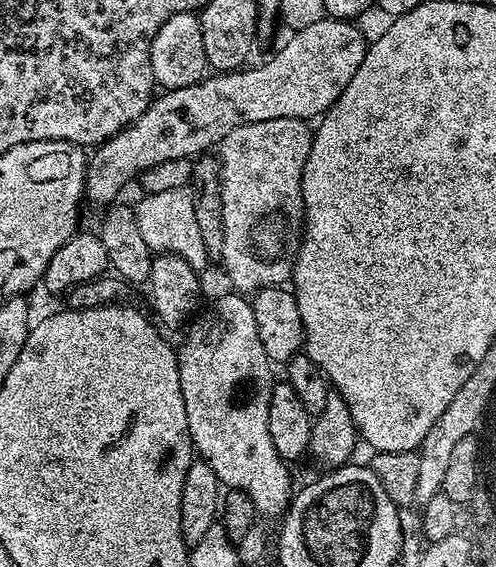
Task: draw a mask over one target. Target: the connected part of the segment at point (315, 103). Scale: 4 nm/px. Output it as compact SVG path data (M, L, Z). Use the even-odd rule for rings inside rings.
M323 18L314 22L312 26L295 31L290 37L291 40L259 68L246 66L236 72L210 74L192 86L171 88L155 95L148 110L144 110L144 114L140 114L136 122L132 122L112 138L97 145L89 153L86 161L85 199L89 203L91 200L94 204L102 204L101 206L109 205L121 197L118 195L121 194L122 187L133 176L134 179L141 177L142 173L152 166L160 166L160 162L176 158L190 160L209 153L217 149L222 139L232 134L232 130L236 130L236 126L264 122L272 118L296 118L310 122L321 117L334 105L336 98L344 94L348 82L352 82L352 74L360 70L360 62L364 62L364 54L368 47L367 40L362 36L357 23L329 18Z

